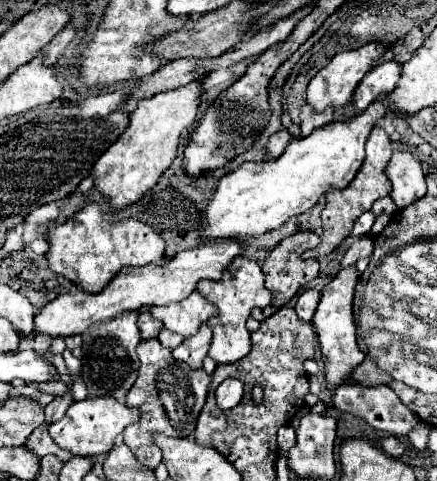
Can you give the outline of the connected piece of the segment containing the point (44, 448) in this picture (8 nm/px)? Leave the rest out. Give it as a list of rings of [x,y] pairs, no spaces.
[[[44,423],[42,427],[36,427],[36,429],[30,433],[30,439],[28,439],[24,445],[28,447],[28,451],[34,451],[38,457],[44,457],[46,453],[52,453],[52,455],[56,455],[56,457],[62,459],[62,461],[72,459],[72,453],[60,449],[56,443],[50,441],[48,423]]]

